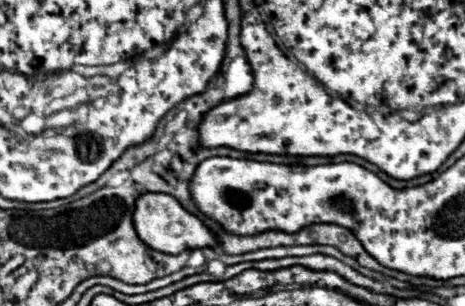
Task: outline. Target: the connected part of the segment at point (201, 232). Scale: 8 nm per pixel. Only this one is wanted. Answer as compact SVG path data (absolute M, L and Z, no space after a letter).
M146 192L136 200L134 206L134 214L132 214L132 222L136 228L138 238L152 250L164 252L164 254L180 254L184 250L190 248L204 248L216 246L214 236L210 234L210 230L190 212L186 212L178 200L170 194L162 194L162 192Z

